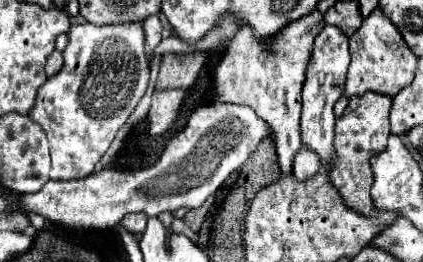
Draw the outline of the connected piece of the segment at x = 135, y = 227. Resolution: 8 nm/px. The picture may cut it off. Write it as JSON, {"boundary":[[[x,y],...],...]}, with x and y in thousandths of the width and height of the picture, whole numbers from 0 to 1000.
{"boundary":[[[298,817],[284,855],[317,893],[336,893],[345,870],[345,840],[350,840],[345,817]]]}

